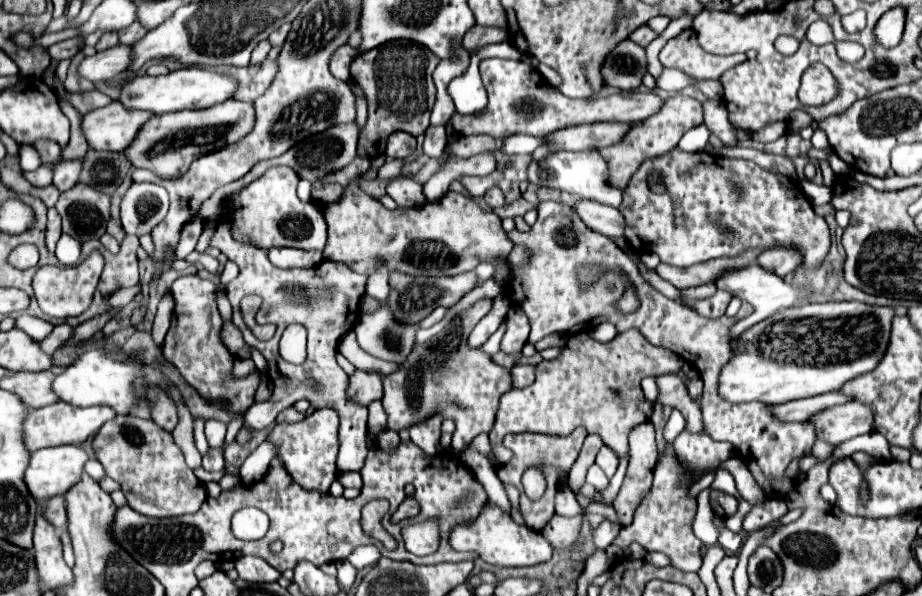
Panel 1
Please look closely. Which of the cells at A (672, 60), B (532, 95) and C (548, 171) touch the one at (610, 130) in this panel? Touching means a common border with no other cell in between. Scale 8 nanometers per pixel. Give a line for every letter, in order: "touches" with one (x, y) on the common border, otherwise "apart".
A: apart
B: touches (588, 123)
C: touches (576, 150)

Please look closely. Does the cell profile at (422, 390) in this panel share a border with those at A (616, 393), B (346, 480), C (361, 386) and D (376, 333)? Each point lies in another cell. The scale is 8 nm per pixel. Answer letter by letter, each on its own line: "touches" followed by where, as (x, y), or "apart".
A: touches (497, 409)
B: apart
C: touches (382, 387)
D: touches (407, 354)

